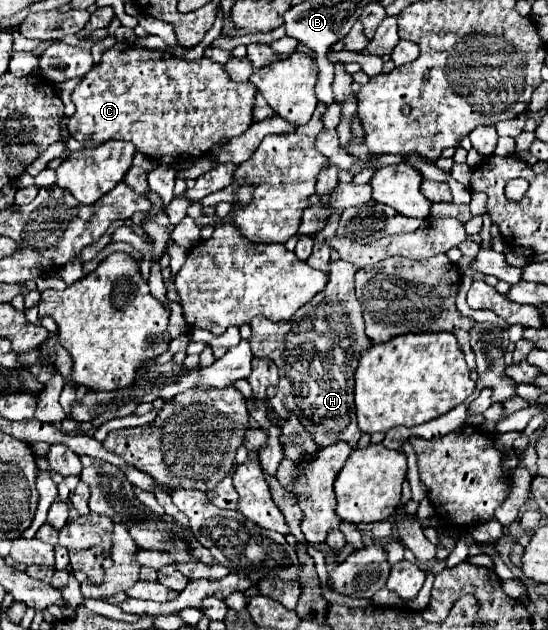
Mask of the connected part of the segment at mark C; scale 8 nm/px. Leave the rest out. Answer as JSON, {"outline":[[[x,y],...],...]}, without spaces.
{"outline":[[[116,42],[102,54],[100,64],[96,64],[74,88],[72,102],[76,106],[76,114],[68,120],[68,132],[84,148],[100,146],[108,140],[128,140],[140,154],[158,164],[170,166],[186,160],[198,160],[218,140],[244,134],[252,124],[254,96],[256,90],[248,82],[238,84],[230,80],[224,66],[210,58],[186,62],[180,58],[166,58],[166,52]]]}

